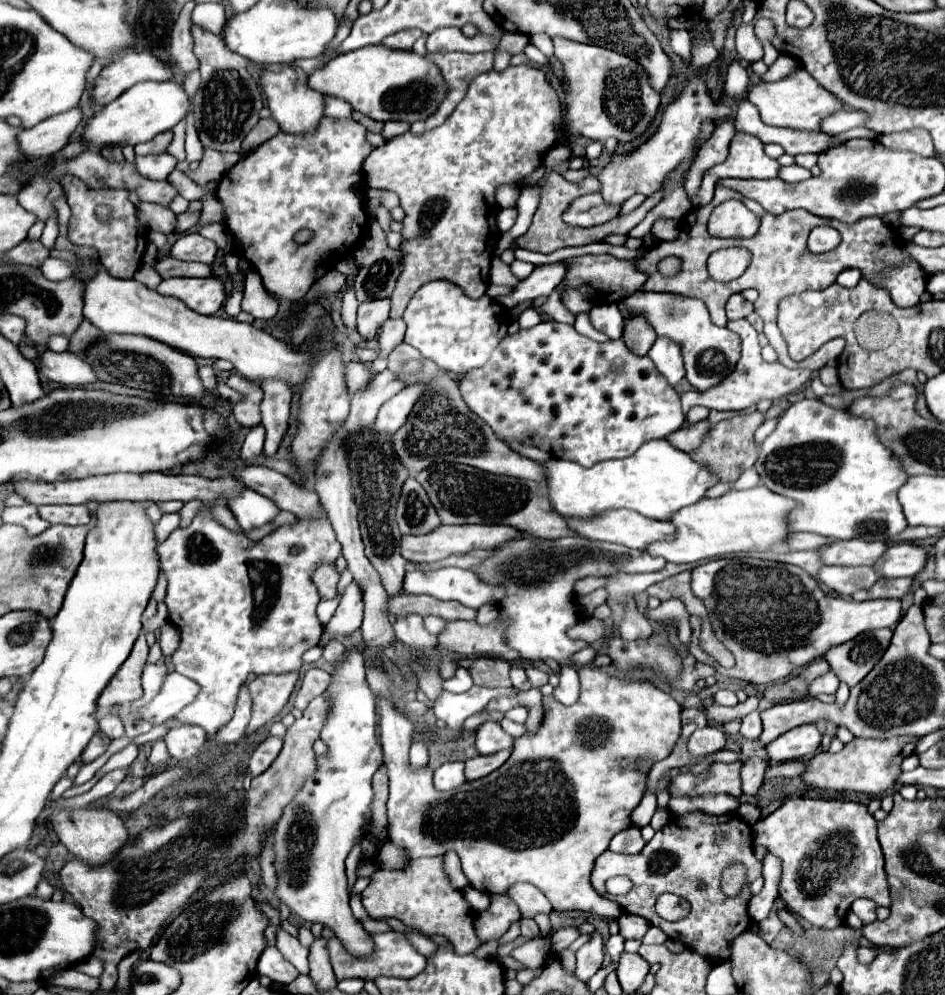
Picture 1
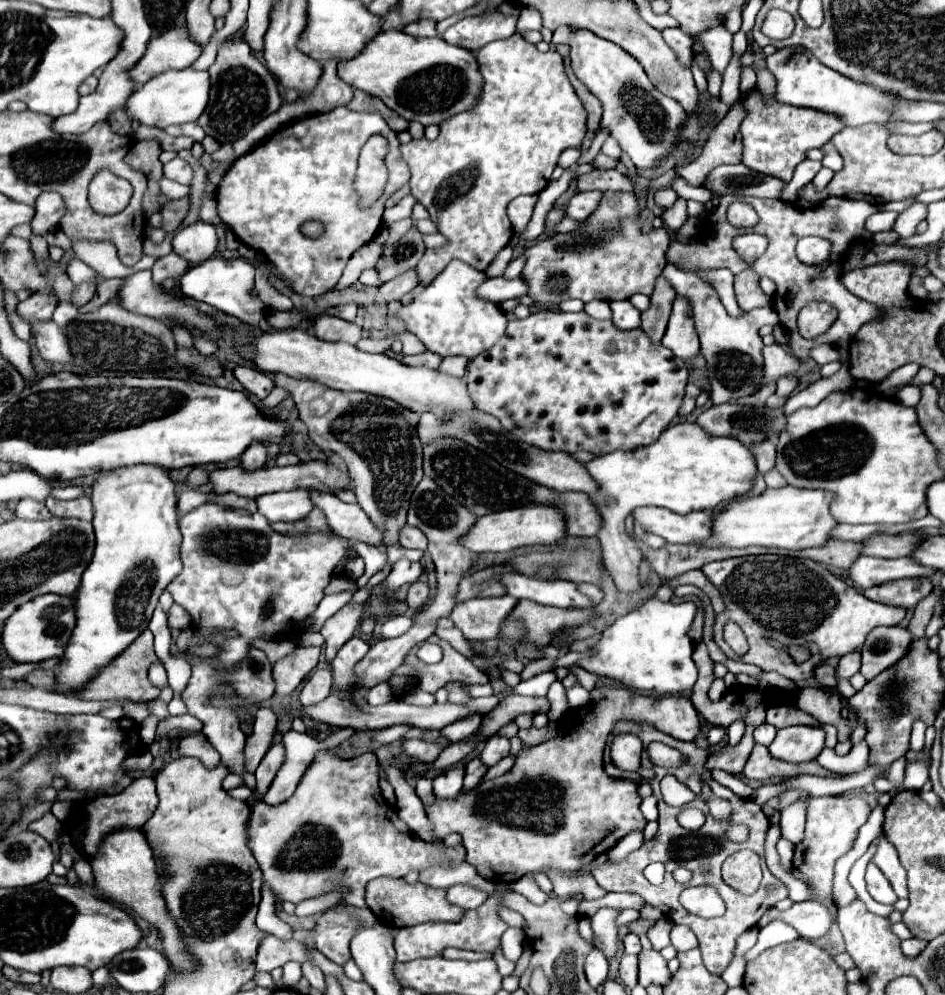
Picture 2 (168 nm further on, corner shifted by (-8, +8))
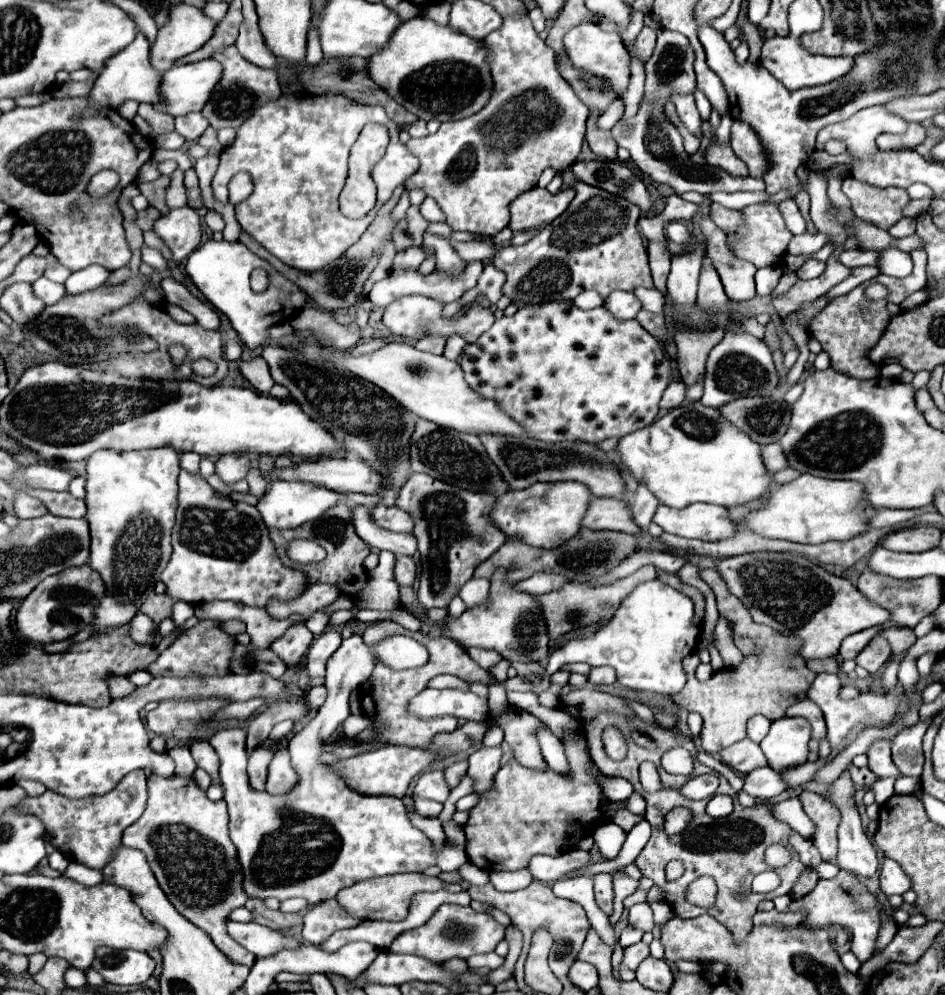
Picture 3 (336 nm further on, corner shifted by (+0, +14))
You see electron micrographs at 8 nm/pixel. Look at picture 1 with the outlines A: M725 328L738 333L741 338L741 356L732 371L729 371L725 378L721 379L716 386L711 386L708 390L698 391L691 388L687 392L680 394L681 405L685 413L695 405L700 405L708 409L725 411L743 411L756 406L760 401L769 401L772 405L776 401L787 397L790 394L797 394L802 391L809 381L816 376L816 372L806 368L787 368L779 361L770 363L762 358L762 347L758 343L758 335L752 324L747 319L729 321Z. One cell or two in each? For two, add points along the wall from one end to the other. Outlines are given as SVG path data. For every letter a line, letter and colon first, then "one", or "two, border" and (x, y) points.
A: one

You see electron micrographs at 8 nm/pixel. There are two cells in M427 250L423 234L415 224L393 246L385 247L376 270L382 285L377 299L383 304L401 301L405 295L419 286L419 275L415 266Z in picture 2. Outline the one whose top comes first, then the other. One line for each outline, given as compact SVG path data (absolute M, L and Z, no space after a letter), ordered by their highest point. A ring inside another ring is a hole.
M415 224L393 246L385 247L376 270L380 281L388 282L405 270L414 268L427 250L423 234Z
M416 268L405 270L402 274L383 282L378 288L377 299L383 304L392 302L393 300L401 301L405 295L409 295L413 288L419 286L419 275Z

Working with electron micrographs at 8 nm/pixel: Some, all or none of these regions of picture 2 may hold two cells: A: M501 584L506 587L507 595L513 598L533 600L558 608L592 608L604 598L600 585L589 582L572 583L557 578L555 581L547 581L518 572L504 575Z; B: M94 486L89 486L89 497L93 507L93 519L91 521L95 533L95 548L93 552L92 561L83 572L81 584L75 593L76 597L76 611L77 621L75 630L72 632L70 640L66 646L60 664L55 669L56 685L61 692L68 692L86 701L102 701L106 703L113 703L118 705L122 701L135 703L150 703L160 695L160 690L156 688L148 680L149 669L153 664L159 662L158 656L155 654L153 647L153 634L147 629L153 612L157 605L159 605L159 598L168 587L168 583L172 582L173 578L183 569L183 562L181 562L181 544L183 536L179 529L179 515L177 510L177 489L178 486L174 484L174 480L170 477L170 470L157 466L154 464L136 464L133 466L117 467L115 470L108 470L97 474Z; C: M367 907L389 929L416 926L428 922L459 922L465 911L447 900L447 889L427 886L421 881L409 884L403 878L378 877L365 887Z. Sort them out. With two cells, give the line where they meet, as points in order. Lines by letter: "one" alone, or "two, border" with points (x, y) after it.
A: two, border (576, 583), (575, 587), (594, 606)
B: two, border (146, 629), (120, 653), (101, 666), (87, 682), (71, 693)
C: one

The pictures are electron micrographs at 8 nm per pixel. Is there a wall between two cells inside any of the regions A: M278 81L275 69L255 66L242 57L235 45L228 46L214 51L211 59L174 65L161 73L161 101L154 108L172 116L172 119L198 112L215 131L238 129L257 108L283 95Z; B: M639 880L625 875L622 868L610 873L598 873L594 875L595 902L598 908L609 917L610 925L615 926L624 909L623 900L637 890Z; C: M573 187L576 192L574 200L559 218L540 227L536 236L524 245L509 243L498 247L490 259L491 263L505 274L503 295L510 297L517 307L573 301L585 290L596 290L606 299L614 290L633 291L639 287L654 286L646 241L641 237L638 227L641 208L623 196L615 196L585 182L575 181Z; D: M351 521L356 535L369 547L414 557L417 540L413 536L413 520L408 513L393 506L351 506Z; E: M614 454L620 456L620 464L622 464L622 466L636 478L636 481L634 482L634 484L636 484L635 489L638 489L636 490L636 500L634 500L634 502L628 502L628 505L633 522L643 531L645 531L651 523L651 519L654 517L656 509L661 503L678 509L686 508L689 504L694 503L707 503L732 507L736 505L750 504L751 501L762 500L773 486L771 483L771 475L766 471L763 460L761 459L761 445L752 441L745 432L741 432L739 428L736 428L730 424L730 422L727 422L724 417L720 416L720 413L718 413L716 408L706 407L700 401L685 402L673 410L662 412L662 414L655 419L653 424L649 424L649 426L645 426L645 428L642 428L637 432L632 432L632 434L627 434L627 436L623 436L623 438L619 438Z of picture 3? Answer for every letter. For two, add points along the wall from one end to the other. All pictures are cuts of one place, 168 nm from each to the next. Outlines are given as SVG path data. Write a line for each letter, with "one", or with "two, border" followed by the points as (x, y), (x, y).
A: two, border (211, 59), (217, 62), (222, 70), (218, 82), (199, 112)
B: two, border (611, 874), (614, 895), (612, 912), (609, 917)
C: one
D: two, border (372, 508), (370, 510), (371, 517), (381, 527), (391, 531), (412, 533)
E: two, border (636, 485), (642, 483), (661, 502)

